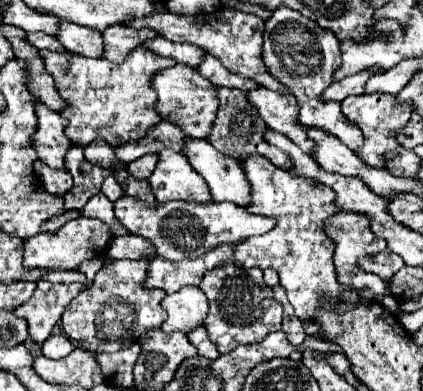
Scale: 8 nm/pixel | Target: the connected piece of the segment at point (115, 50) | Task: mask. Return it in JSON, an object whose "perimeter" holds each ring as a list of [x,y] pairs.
{"perimeter":[[[115,24],[109,26],[103,32],[103,40],[105,40],[105,58],[111,62],[123,62],[123,58],[127,54],[131,54],[131,50],[139,48],[145,40],[149,38],[157,38],[159,34],[155,34],[155,30],[135,30],[131,26],[125,24]]]}

